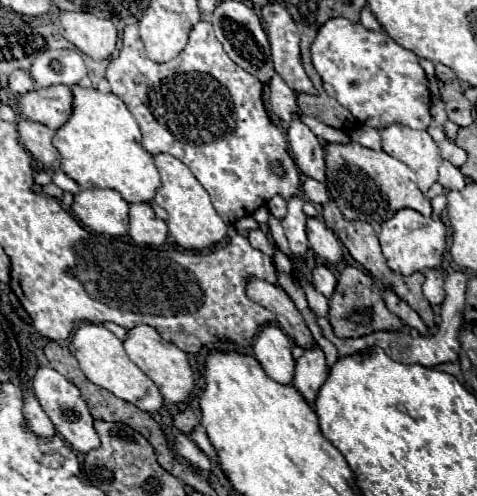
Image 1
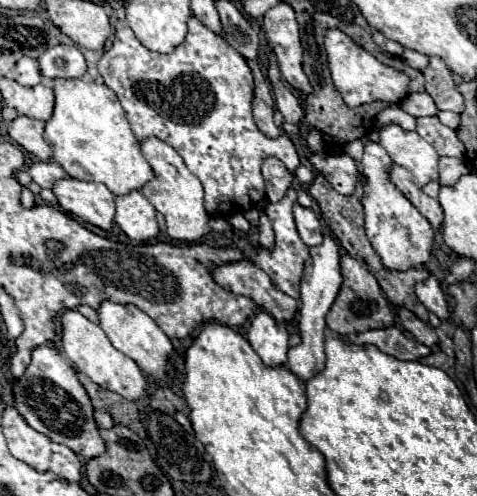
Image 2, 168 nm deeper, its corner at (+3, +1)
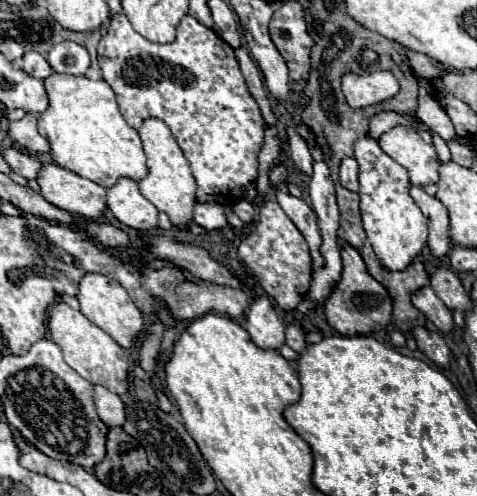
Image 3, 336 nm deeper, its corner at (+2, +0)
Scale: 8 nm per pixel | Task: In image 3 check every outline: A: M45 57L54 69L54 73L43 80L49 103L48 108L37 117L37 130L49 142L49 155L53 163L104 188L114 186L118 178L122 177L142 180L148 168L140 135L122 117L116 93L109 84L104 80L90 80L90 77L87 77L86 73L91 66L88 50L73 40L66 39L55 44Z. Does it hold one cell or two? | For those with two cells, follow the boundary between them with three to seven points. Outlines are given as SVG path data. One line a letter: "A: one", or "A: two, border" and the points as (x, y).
A: two, border (54, 73), (70, 73), (85, 74)

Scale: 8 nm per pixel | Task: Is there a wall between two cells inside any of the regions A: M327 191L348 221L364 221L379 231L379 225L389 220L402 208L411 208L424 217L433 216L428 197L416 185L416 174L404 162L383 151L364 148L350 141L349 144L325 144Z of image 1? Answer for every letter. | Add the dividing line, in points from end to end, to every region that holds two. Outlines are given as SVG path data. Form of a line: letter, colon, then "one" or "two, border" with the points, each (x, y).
A: one

